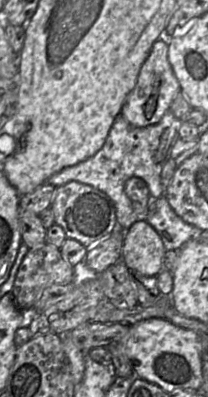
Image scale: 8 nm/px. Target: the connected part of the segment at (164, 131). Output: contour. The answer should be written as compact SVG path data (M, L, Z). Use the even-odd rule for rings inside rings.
M171 110L165 112L158 123L146 127L132 126L119 113L105 143L97 153L53 174L45 183L60 187L68 182L76 181L104 192L114 203L117 223L123 229L129 229L136 221L146 220L148 210L145 208L145 211L136 211L132 201L125 193L125 183L129 178L136 176L145 180L151 196L158 198L165 195L165 189L161 184L161 172L174 141L179 137L180 124L181 120Z

